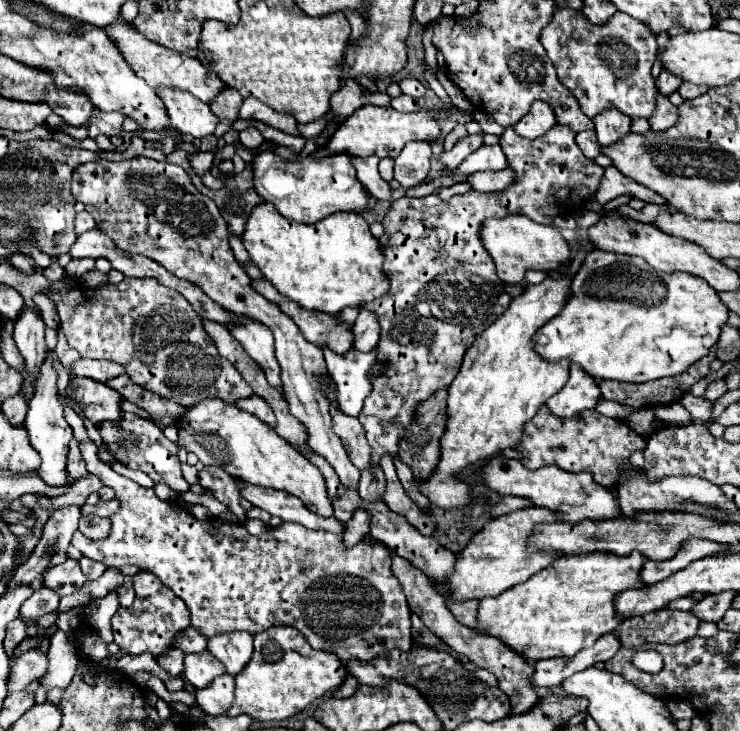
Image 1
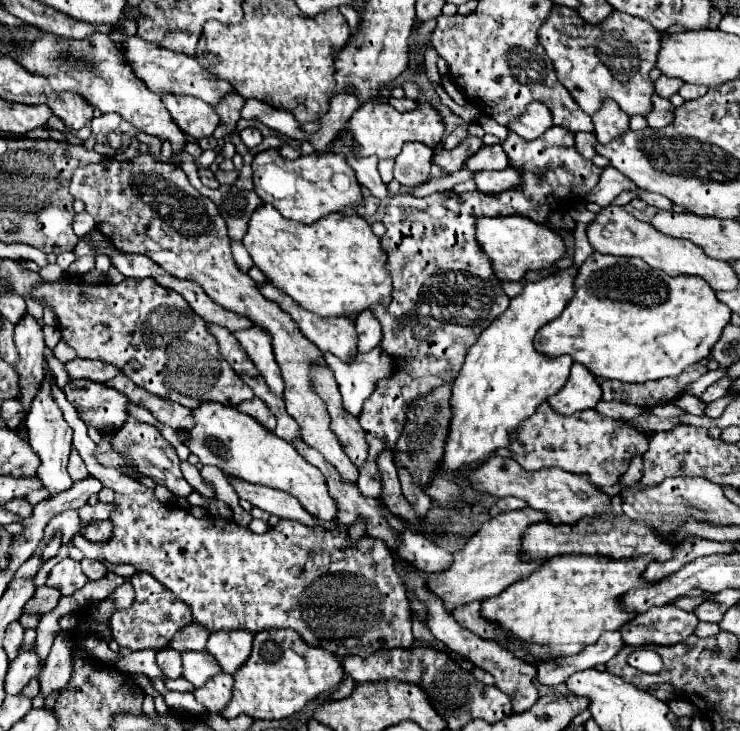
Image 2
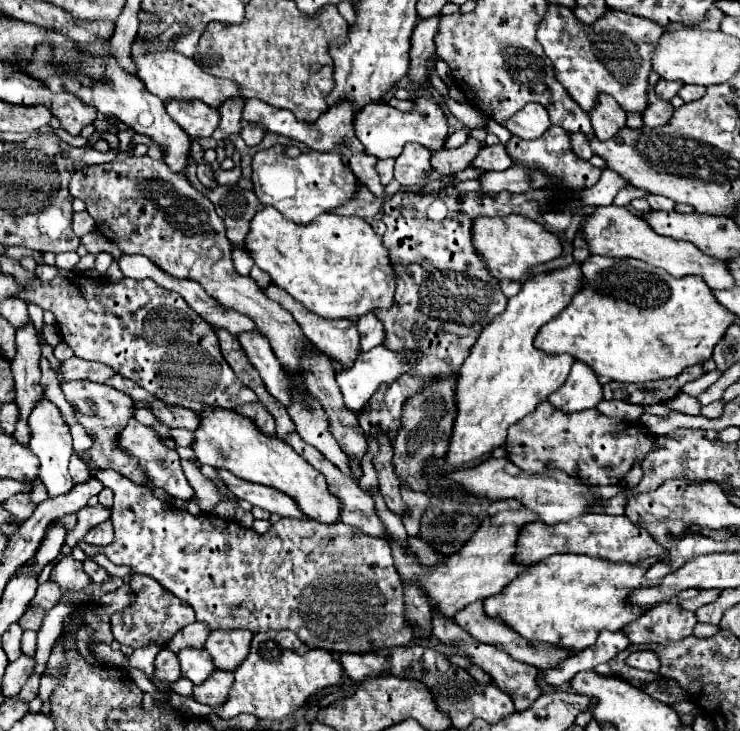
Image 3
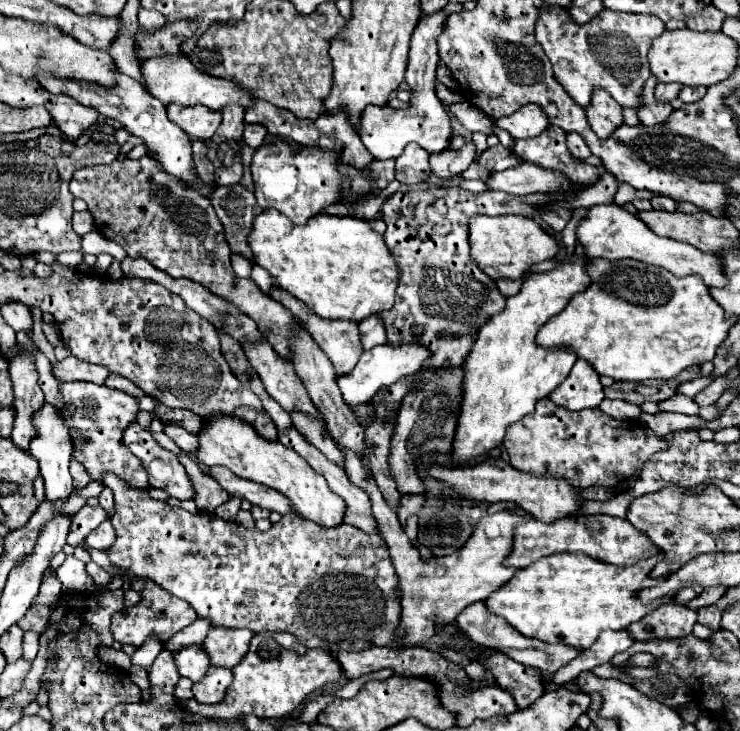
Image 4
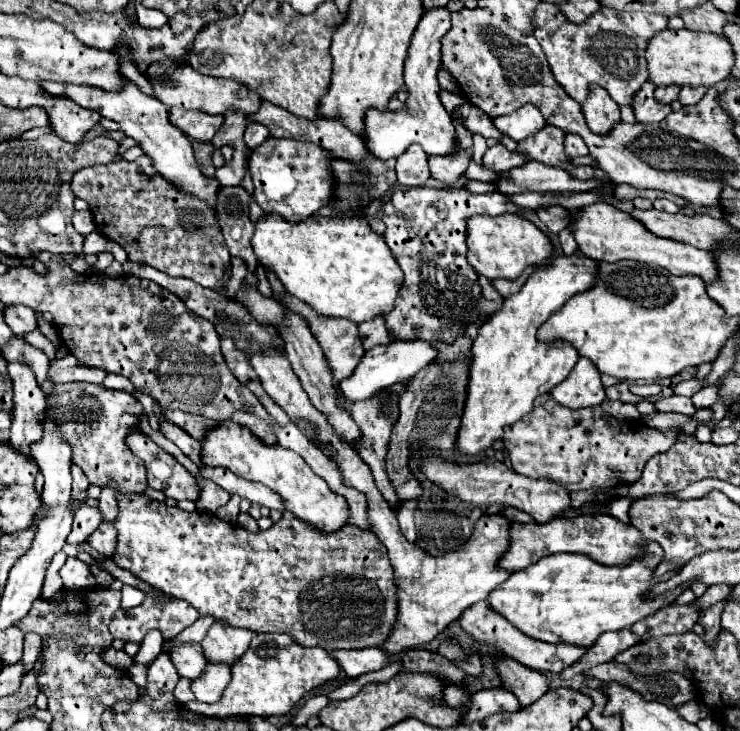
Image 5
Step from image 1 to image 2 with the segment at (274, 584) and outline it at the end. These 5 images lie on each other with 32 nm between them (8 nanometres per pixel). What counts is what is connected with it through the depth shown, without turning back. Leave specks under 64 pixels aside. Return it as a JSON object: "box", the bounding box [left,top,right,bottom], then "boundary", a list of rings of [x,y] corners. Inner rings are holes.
{"box":[52,374,414,656],"boundary":[[[52,374],[52,398],[56,398],[56,403],[63,413],[63,417],[72,428],[73,431],[73,446],[80,454],[82,460],[86,462],[88,466],[88,472],[98,478],[104,486],[112,488],[114,490],[114,504],[116,504],[116,510],[112,512],[112,524],[114,524],[114,534],[112,534],[112,540],[108,544],[92,544],[88,542],[84,536],[76,536],[74,538],[74,546],[80,548],[84,552],[86,558],[106,558],[108,562],[112,564],[132,564],[136,568],[136,572],[146,572],[150,576],[154,576],[156,580],[160,580],[160,584],[164,584],[168,590],[172,590],[176,596],[182,596],[182,600],[192,608],[192,614],[194,614],[194,622],[196,624],[202,624],[208,632],[218,632],[218,630],[248,630],[252,634],[256,632],[262,632],[262,630],[268,630],[268,628],[292,628],[300,634],[300,638],[308,644],[308,646],[314,646],[314,648],[324,648],[324,650],[330,650],[332,654],[336,656],[348,656],[348,654],[356,654],[356,656],[370,656],[382,648],[410,648],[412,642],[414,642],[414,636],[412,636],[412,622],[410,622],[410,612],[408,612],[408,598],[406,598],[406,588],[398,576],[398,572],[394,570],[394,556],[392,556],[392,550],[388,548],[388,544],[384,544],[382,540],[376,540],[376,538],[370,538],[370,536],[362,536],[360,540],[356,542],[350,542],[348,540],[348,526],[344,524],[338,524],[336,522],[336,528],[334,530],[328,530],[324,526],[308,526],[308,524],[300,524],[300,522],[294,522],[294,520],[280,520],[276,526],[272,526],[266,534],[254,534],[250,532],[248,528],[244,526],[238,526],[236,522],[232,520],[224,520],[224,518],[216,518],[216,516],[204,516],[204,518],[194,518],[186,508],[180,508],[176,504],[166,504],[166,502],[160,502],[154,492],[146,486],[142,486],[140,482],[128,478],[128,476],[122,476],[120,472],[116,472],[116,468],[104,468],[100,464],[96,464],[96,458],[92,456],[94,452],[94,442],[87,433],[87,426],[82,422],[78,416],[77,410],[68,402],[66,396],[58,386],[56,386],[56,380],[54,380],[54,374]]]}

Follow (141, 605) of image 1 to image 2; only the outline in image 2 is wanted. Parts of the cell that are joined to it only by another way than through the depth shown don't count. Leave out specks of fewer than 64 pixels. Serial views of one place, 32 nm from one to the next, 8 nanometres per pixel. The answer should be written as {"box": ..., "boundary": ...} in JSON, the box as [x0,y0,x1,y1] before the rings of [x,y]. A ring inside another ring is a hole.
{"box":[110,572,192,652],"boundary":[[[136,572],[130,578],[130,582],[136,590],[136,596],[134,596],[134,602],[130,608],[116,610],[112,614],[112,618],[110,618],[112,636],[120,646],[126,646],[134,652],[146,650],[146,648],[164,650],[178,630],[192,624],[192,610],[188,608],[188,604],[184,604],[180,598],[176,598],[174,592],[168,592],[168,588],[164,588],[154,576]]]}

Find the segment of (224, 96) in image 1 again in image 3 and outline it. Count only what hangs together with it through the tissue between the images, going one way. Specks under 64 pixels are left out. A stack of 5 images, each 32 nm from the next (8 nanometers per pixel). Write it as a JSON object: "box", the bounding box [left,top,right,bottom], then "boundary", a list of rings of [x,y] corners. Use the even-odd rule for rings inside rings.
{"box":[214,100,244,140],"boundary":[[[228,100],[228,104],[218,108],[222,120],[220,120],[218,130],[214,132],[216,140],[224,140],[224,138],[230,138],[232,134],[240,134],[242,132],[242,126],[240,126],[240,122],[242,122],[242,108],[244,108],[244,104],[240,104],[236,100]]]}

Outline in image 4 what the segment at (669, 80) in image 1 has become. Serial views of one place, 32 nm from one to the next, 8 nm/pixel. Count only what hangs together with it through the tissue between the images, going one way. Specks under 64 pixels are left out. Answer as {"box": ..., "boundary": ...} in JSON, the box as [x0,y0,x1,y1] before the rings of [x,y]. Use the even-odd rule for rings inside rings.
{"box":[656,84,682,102],"boundary":[[[658,84],[656,86],[656,100],[660,100],[660,102],[672,102],[678,96],[680,88],[682,88],[680,84]]]}

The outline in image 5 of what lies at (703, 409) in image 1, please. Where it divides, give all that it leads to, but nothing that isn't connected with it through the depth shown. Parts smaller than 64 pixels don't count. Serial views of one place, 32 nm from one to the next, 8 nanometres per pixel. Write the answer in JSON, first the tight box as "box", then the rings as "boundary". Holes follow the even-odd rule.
{"box":[652,396,696,416],"boundary":[[[670,396],[670,398],[660,398],[660,400],[652,398],[652,404],[658,412],[680,412],[686,416],[692,416],[696,412],[692,400],[686,396]]]}

